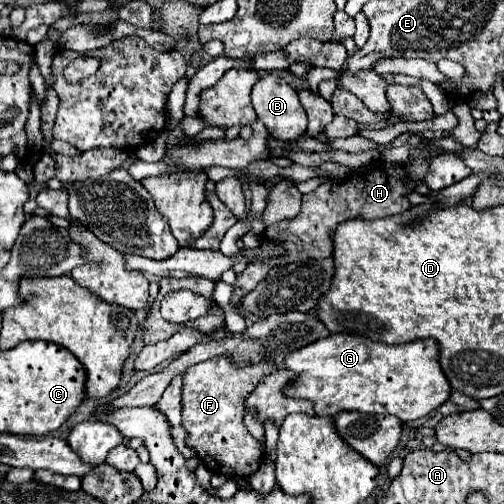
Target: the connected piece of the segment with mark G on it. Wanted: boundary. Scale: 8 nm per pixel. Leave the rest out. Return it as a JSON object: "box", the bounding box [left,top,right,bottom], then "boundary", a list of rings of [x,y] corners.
{"box":[285,334,451,422],"boundary":[[[331,334],[291,352],[285,366],[297,372],[297,382],[289,386],[287,394],[291,398],[313,400],[317,416],[357,410],[367,414],[393,414],[401,422],[411,422],[437,410],[451,394],[449,380],[439,364],[439,346],[433,338],[389,346],[365,336]]]}

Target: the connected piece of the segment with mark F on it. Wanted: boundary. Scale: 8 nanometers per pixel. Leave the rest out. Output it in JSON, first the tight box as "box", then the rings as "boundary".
{"box":[183,356,275,476],"boundary":[[[215,356],[209,358],[205,362],[199,362],[195,366],[191,366],[185,372],[185,386],[183,386],[183,428],[189,432],[189,446],[195,450],[195,454],[199,456],[199,460],[207,466],[207,470],[211,470],[213,474],[225,474],[225,476],[251,476],[257,472],[257,468],[261,466],[259,460],[265,458],[265,442],[259,442],[257,438],[253,438],[249,434],[249,430],[243,424],[243,416],[245,416],[245,398],[257,388],[257,384],[275,370],[275,366],[271,362],[261,362],[257,366],[247,366],[247,368],[233,368],[231,362],[223,356]]]}

